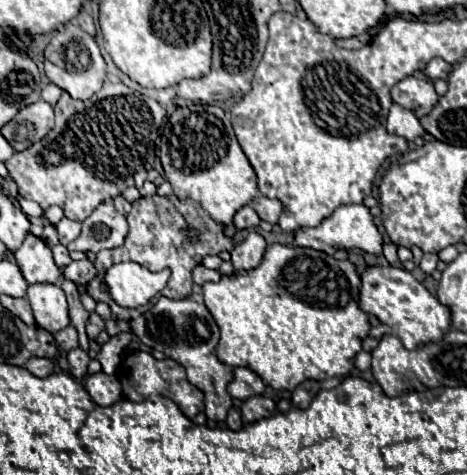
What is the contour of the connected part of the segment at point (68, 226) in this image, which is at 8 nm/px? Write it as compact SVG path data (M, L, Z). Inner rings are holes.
M62 218L58 224L56 224L56 230L58 230L58 238L60 238L60 244L68 244L72 242L74 238L80 236L80 222L76 220L70 220L70 218Z

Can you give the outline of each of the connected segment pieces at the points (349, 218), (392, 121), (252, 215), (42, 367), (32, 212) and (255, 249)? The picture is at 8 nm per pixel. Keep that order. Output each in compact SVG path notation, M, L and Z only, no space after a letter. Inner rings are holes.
M350 204L350 206L340 206L334 210L332 218L326 218L320 226L316 228L304 228L298 230L294 236L294 244L296 246L306 246L306 248L314 248L326 254L334 254L336 250L354 250L360 248L368 254L382 254L382 234L378 232L376 224L374 224L374 216L370 214L370 210L364 204Z
M392 104L390 114L388 114L388 132L402 136L406 140L414 140L424 134L424 128L420 126L420 122L418 122L416 114L412 114L412 110L408 110L400 104Z
M244 206L236 212L234 216L234 226L238 230L250 230L250 228L256 228L260 224L260 216L254 212L252 206Z
M32 356L32 358L28 360L26 368L28 368L28 370L34 374L34 376L38 376L38 378L44 378L44 376L52 374L52 370L54 370L54 364L52 364L52 360L48 360L48 358L36 358L36 356Z
M19 196L17 199L21 209L28 217L42 217L44 212L42 208L40 208L39 204L33 204L32 201L24 198L23 196Z
M250 232L244 242L232 250L232 264L236 270L252 270L262 262L268 244L258 232Z

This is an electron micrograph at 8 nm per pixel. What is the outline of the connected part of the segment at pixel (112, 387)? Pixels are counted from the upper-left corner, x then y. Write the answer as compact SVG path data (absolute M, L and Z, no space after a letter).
M104 372L88 376L86 378L86 390L88 390L90 398L98 406L112 406L122 398L122 390L120 390L118 378L116 376L108 376Z

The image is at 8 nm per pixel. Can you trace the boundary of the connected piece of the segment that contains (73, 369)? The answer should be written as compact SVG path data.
M76 348L76 350L70 350L68 352L68 364L70 364L70 374L78 380L82 380L86 376L86 368L88 368L88 362L90 362L90 356L82 350L82 348Z

